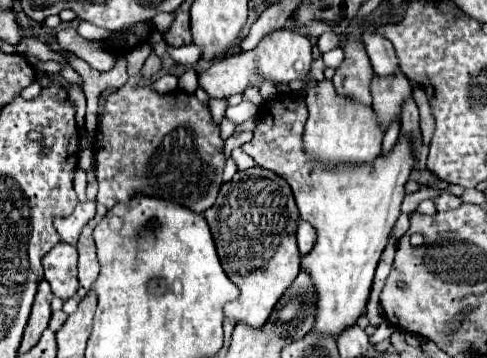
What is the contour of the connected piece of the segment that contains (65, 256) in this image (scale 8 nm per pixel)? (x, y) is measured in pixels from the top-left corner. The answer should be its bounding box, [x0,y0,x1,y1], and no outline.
[43,242,77,300]

